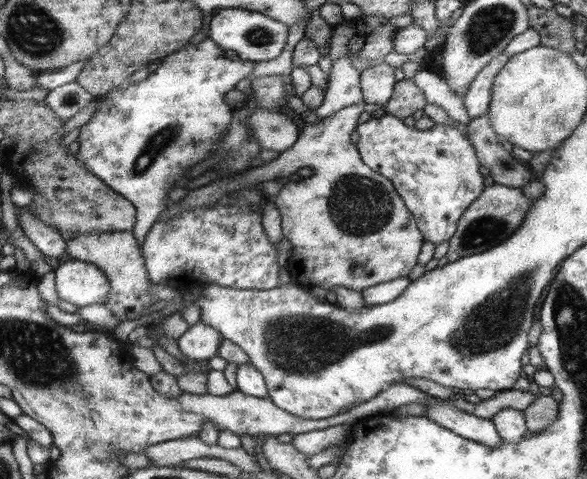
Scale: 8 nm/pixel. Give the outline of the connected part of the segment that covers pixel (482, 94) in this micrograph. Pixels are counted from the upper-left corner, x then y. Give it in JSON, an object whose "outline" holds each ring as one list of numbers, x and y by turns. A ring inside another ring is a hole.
{"outline":[[500,52,478,71,468,89,462,93,464,111,470,119,485,116,488,113,494,78,509,61,509,55]]}

